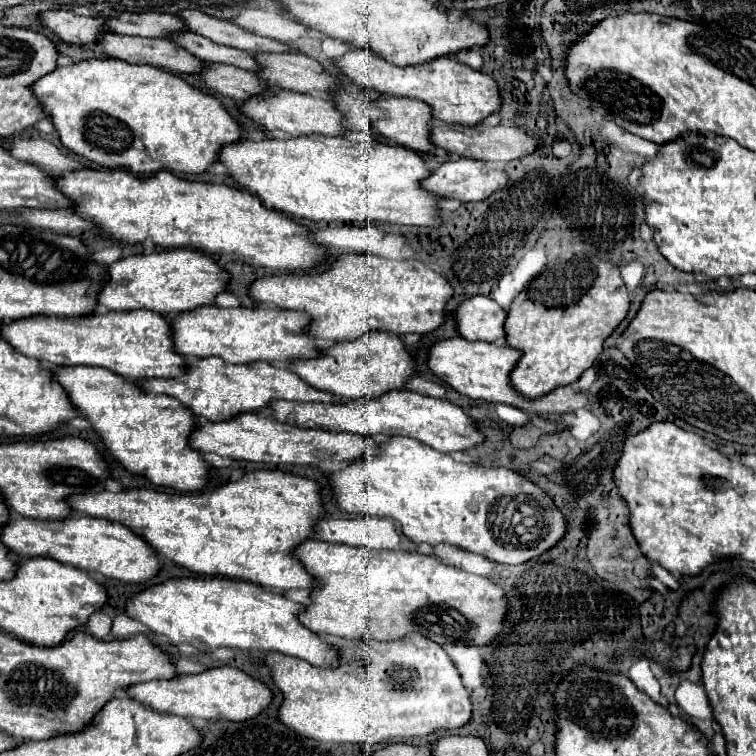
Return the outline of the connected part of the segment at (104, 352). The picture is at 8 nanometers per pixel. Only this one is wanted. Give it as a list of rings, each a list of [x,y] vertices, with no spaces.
[[[154,310],[92,314],[88,318],[76,318],[72,322],[60,318],[24,318],[10,324],[2,324],[2,336],[24,356],[32,356],[50,366],[102,366],[128,380],[180,378],[186,370],[182,356],[174,350],[172,328],[168,320]]]

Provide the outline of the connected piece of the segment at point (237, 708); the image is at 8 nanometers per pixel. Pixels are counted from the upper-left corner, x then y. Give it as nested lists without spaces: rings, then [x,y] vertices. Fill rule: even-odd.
[[[232,666],[210,668],[202,674],[176,676],[172,680],[150,680],[144,684],[130,686],[126,692],[134,700],[152,706],[156,712],[168,712],[184,718],[198,716],[206,720],[230,720],[230,722],[244,722],[256,718],[256,714],[262,714],[274,698],[272,690],[266,684]]]

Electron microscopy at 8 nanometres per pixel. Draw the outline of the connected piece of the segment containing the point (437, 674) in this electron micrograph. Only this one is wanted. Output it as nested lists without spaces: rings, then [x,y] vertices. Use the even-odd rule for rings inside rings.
[[[408,634],[404,642],[354,642],[356,646],[340,648],[342,650],[342,666],[336,670],[316,668],[300,658],[284,656],[284,654],[266,654],[266,664],[272,670],[272,678],[276,686],[284,694],[284,704],[280,706],[280,720],[296,730],[298,734],[318,740],[318,742],[336,742],[336,744],[396,744],[396,740],[422,738],[434,732],[452,732],[462,728],[472,718],[472,702],[470,694],[462,684],[462,678],[444,652],[442,646],[424,638],[422,634]],[[396,670],[412,670],[408,690],[398,684],[392,674]]]

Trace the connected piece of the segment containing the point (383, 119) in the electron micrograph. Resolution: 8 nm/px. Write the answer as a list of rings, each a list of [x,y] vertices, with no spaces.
[[[380,98],[378,102],[372,102],[364,112],[350,114],[350,122],[354,126],[366,126],[366,122],[370,122],[372,130],[390,140],[392,144],[400,144],[424,154],[436,154],[438,148],[432,144],[428,132],[430,120],[432,120],[432,106],[412,98]]]

